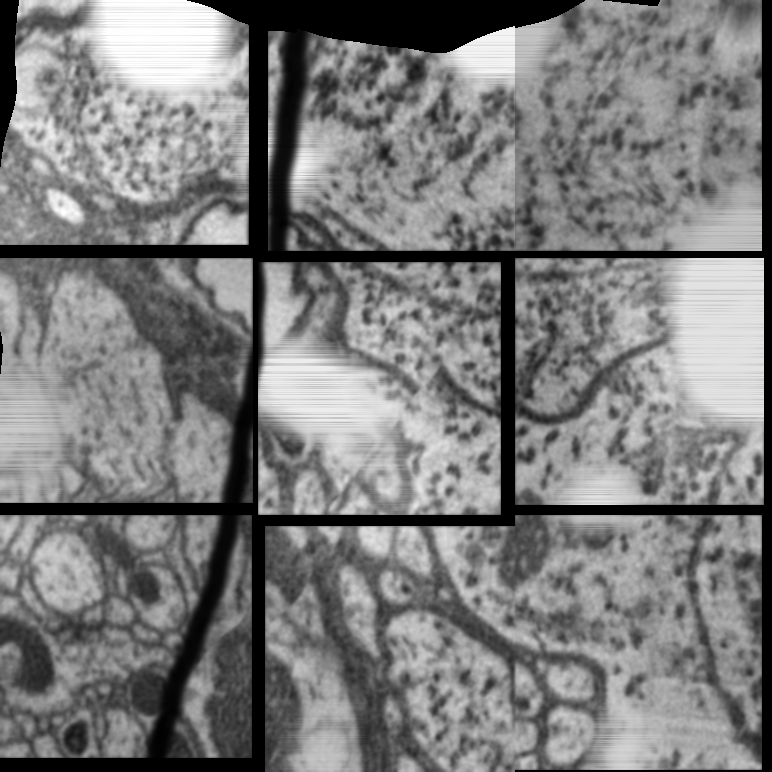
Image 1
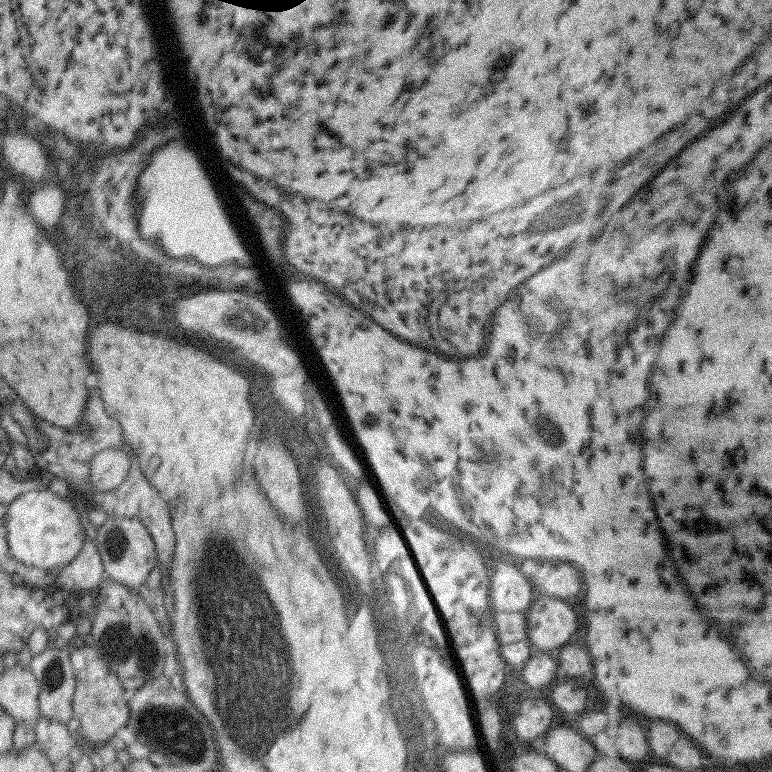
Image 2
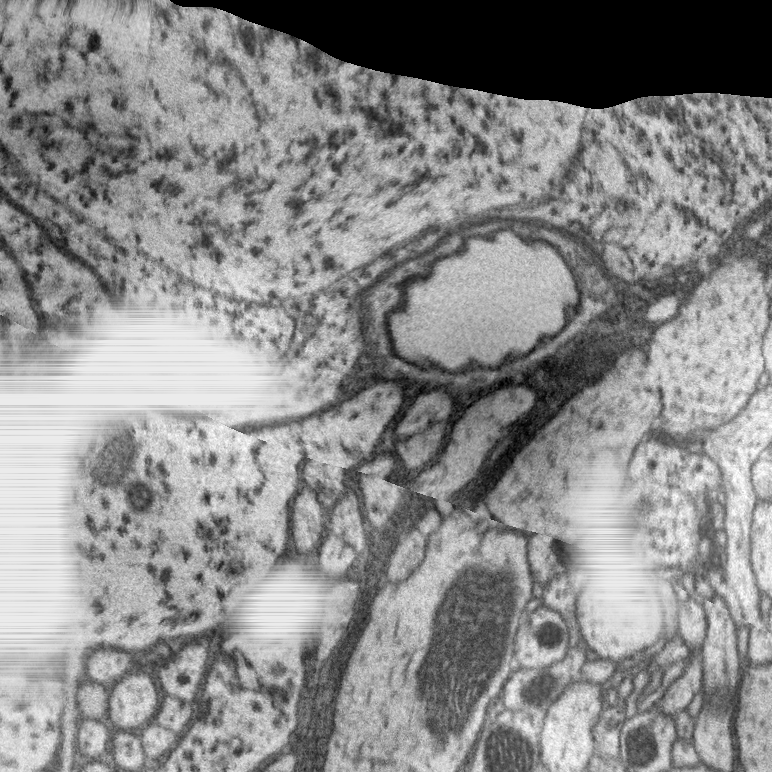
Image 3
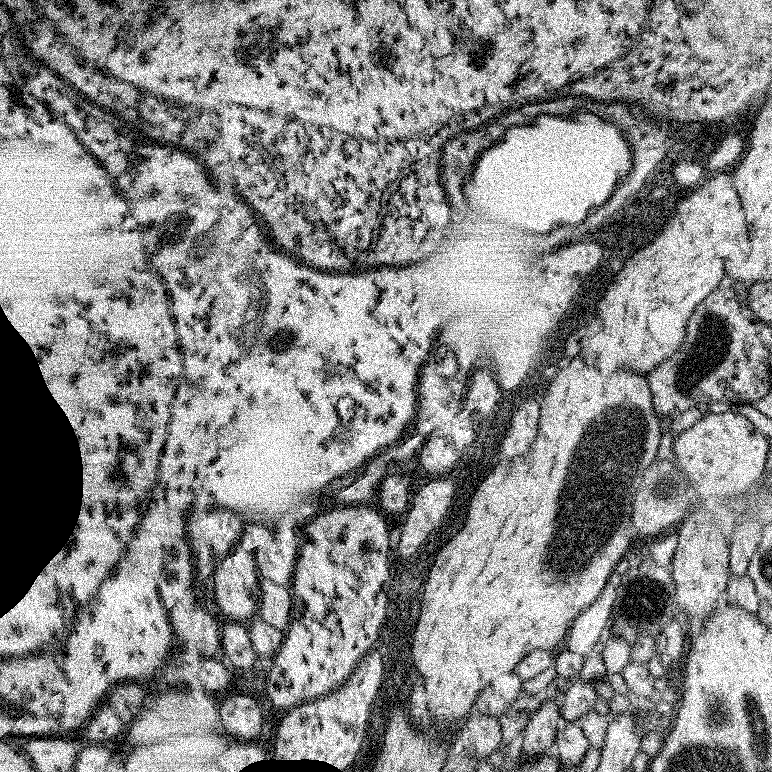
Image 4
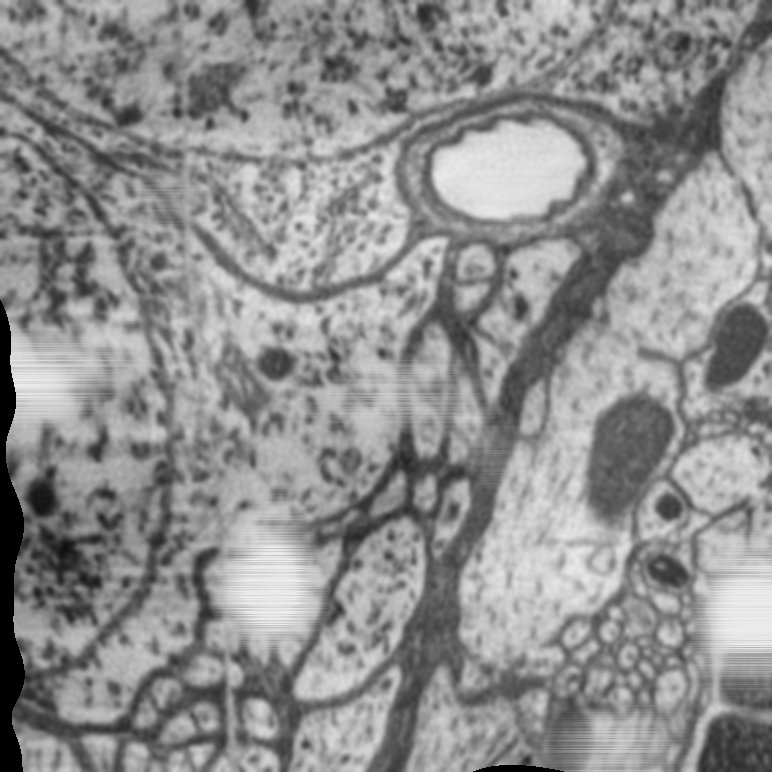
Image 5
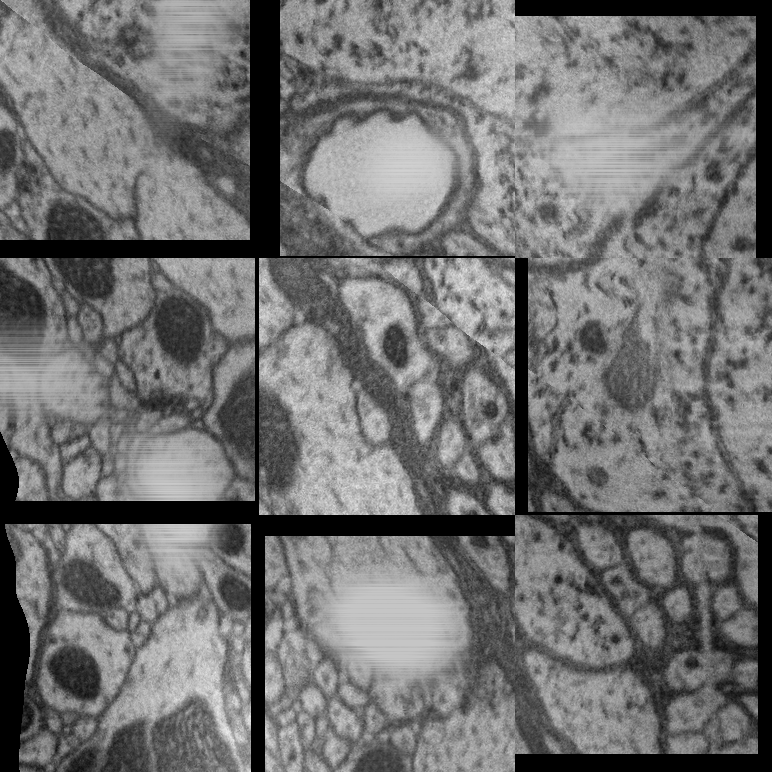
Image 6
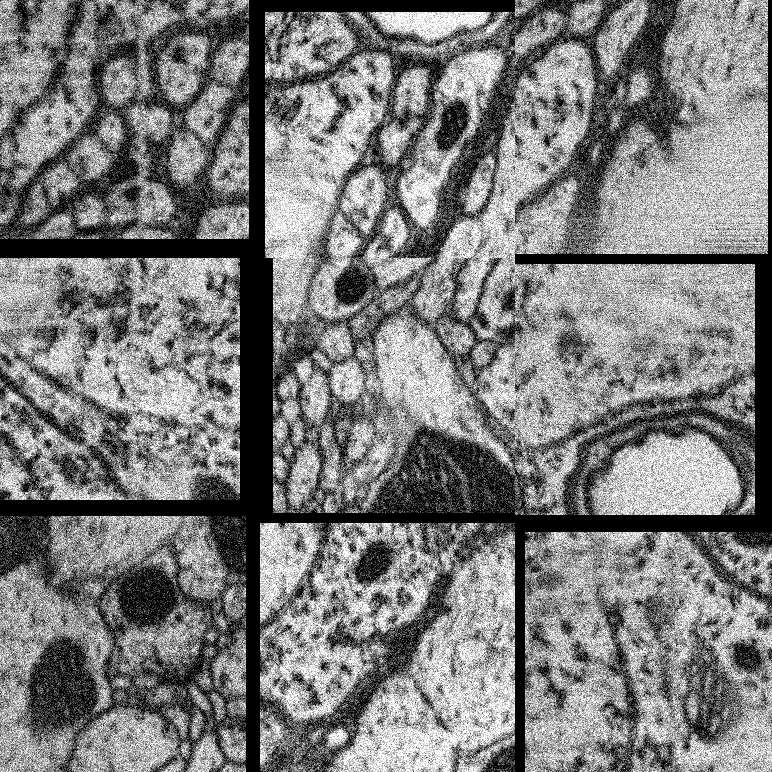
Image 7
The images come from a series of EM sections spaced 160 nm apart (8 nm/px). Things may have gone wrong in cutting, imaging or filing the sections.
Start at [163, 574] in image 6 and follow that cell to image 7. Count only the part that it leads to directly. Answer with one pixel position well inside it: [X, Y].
[438, 281]

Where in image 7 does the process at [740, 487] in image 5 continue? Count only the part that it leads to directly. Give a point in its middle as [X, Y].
[115, 754]

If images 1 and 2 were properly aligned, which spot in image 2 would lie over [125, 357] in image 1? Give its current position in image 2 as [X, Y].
[44, 326]

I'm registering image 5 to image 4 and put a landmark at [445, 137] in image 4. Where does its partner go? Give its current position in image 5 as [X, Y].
[421, 139]

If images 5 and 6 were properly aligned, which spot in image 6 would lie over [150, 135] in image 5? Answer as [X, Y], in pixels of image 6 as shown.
[659, 110]

